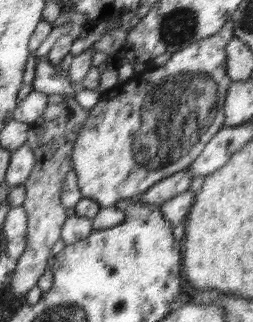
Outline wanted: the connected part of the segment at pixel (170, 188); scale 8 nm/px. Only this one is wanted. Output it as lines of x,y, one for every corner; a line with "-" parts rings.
189,171
176,172
153,184
149,190
142,192
142,203
146,205
162,205
164,202
187,191
191,181
192,174

